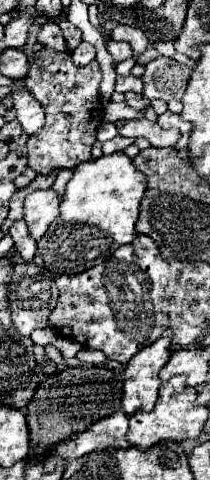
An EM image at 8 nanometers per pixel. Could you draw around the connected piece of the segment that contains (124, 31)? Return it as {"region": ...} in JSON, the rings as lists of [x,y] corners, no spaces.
{"region":[[[120,24],[118,28],[114,28],[114,30],[110,32],[110,38],[130,42],[130,44],[132,44],[132,50],[134,50],[134,56],[142,54],[142,52],[146,50],[146,46],[148,46],[148,38],[146,38],[146,34],[144,34],[140,28],[136,28],[136,26],[128,26],[128,24],[126,24],[126,26]]]}

